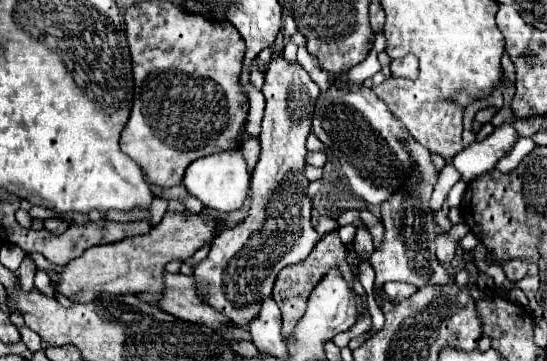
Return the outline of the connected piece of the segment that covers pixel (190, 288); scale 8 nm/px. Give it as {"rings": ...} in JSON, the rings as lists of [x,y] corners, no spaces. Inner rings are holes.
{"rings":[[[164,274],[166,290],[160,300],[160,308],[180,320],[206,324],[208,328],[218,330],[220,326],[232,326],[220,312],[214,312],[210,304],[206,306],[202,296],[198,296],[198,284],[194,284],[194,276],[184,274]]]}

